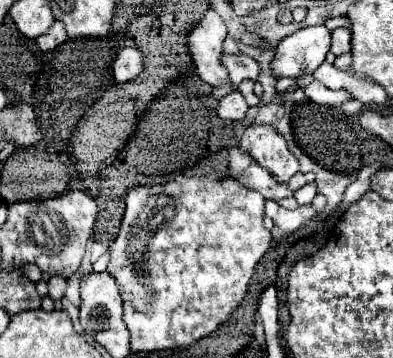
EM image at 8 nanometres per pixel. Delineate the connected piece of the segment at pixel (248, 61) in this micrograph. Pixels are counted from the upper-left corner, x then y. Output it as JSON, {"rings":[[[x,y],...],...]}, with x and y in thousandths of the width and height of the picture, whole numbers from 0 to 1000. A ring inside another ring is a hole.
{"rings":[[[565,148],[560,170],[580,193],[595,237],[606,237],[616,221],[651,221],[656,204],[662,204],[656,176],[641,159],[631,159],[631,154],[580,154],[580,148]]]}

